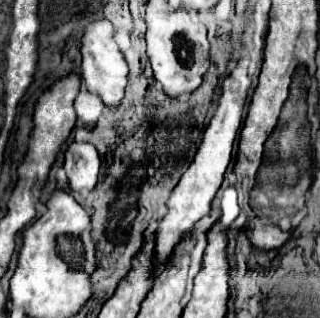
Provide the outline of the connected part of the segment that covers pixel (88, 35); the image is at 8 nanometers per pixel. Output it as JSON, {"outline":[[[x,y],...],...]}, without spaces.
{"outline":[[[106,19],[90,23],[84,31],[80,77],[86,85],[86,89],[90,93],[98,95],[108,109],[116,111],[122,105],[124,95],[126,95],[126,87],[128,87],[128,65],[126,65],[126,59],[114,39],[114,29],[112,29],[110,21],[106,21]]]}

